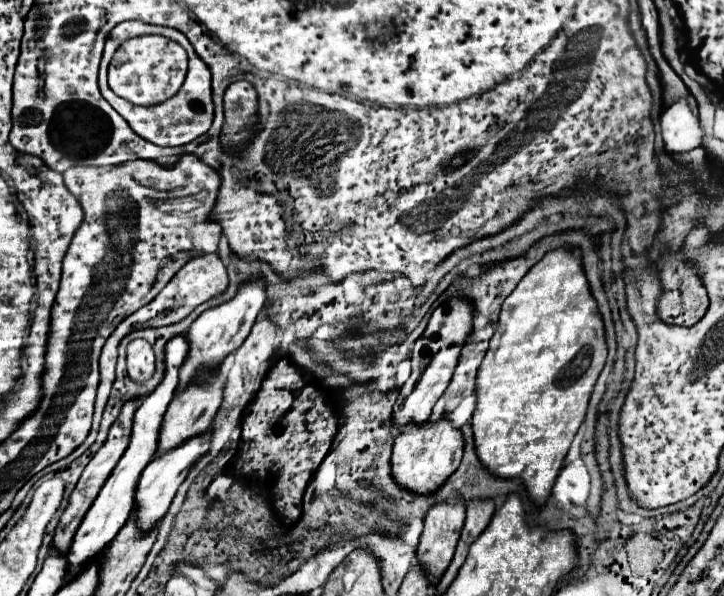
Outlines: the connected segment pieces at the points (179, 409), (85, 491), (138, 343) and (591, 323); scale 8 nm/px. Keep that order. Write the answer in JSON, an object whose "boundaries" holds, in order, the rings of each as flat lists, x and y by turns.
{"boundaries":[[[218,369,218,373,214,373,214,377,210,381,204,381,204,383,194,381,194,385,188,385,186,389,182,389,182,393,174,395,174,399,168,405,168,411,164,415,164,421,162,421,160,439,158,439,158,455,166,453,168,449,174,449,182,441,186,441,198,433,204,433,210,427,210,423,222,403,222,393,224,393,224,373,222,373,222,369]],[[134,397,134,399,126,401,126,405,122,405,118,419,116,419,114,425,110,427,110,433,108,433,106,443,104,443,104,445,100,447,100,451,90,459,90,463,86,465,84,473,80,475,80,479,78,479,78,483,76,483,76,489,72,491,70,505,66,507,66,511,64,511,64,515,62,515,62,519,60,519,60,523,58,523,58,527,56,527,56,533,54,533,54,543,52,543,52,545,58,547,60,551,68,551,68,549,70,549,70,545,72,545,72,537,74,537,76,529,80,527,80,521,84,519,84,515,86,515,86,511,90,509,92,501,96,499,96,495,100,493,102,485,104,485,106,479,110,477,110,473,112,473,112,469,116,467,118,459,124,455,124,451,126,451,126,447,128,447,128,441,130,441,132,419,134,419,134,413,136,413,136,409,138,409,140,403,142,403,142,397]],[[134,339,126,347,126,363,128,375,134,381,146,381,154,373,154,351,148,341]],[[568,247,548,251,516,285,502,305,498,329,490,339,476,377,476,411,472,431,478,459,498,477,518,477,536,503,544,503,554,487,558,469,586,415,594,383,608,355,604,321,586,281,582,255]]]}

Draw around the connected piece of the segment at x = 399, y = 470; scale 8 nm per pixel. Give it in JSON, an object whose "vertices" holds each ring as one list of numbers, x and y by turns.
{"vertices":[[442,415,438,421,426,421,424,425,404,425,394,439,392,451,392,475,398,485,406,485,406,489,414,493,430,493,436,491,448,475,452,475,462,459,464,437,462,431,456,429,448,415]]}

